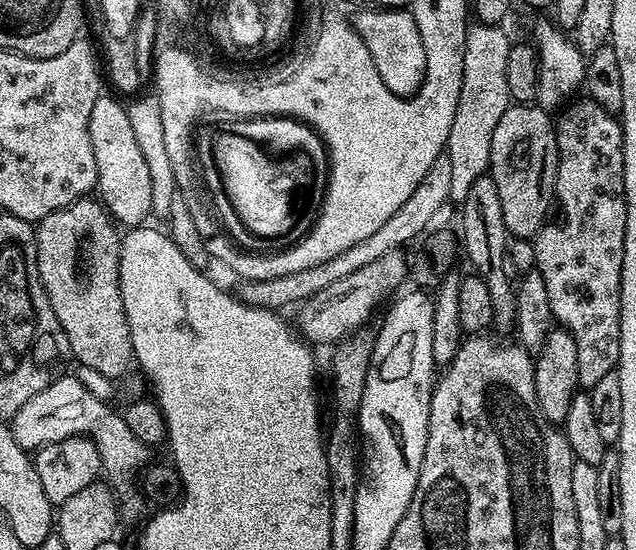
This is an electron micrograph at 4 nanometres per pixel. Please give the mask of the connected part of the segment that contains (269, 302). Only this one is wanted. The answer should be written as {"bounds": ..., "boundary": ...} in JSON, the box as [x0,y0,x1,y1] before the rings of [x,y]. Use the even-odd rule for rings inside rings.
{"bounds":[236,155,452,311],"boundary":[[[443,155],[436,159],[436,163],[432,163],[432,167],[428,167],[428,175],[424,175],[424,179],[420,179],[420,187],[416,187],[416,191],[412,191],[412,195],[408,195],[407,201],[400,206],[400,211],[396,211],[396,215],[392,215],[392,219],[388,219],[388,223],[384,223],[376,231],[372,231],[372,235],[368,235],[368,239],[340,251],[340,255],[336,255],[324,263],[316,263],[316,267],[304,267],[304,271],[292,271],[292,275],[276,275],[272,279],[260,279],[259,281],[239,280],[237,282],[238,289],[236,288],[237,297],[244,303],[261,309],[286,311],[289,305],[297,306],[312,295],[324,291],[324,287],[330,287],[344,275],[350,275],[352,271],[358,271],[360,267],[372,263],[380,255],[399,250],[413,237],[421,238],[431,228],[430,220],[441,211],[442,204],[447,204],[450,201],[451,187],[452,159]]]}

